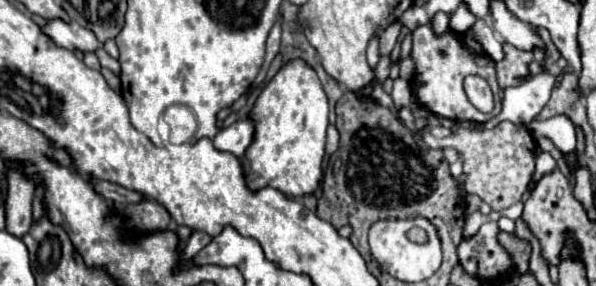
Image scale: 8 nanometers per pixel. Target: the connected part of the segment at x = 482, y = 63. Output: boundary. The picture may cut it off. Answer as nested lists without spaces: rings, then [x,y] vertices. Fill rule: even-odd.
[[[431,25],[417,27],[413,31],[413,57],[415,57],[415,63],[417,63],[417,79],[415,79],[417,89],[415,89],[415,95],[417,95],[419,103],[425,109],[429,109],[431,113],[437,113],[437,115],[453,119],[453,121],[467,119],[467,121],[477,121],[477,123],[487,123],[495,115],[501,113],[495,63],[489,57],[477,57],[477,55],[469,53],[469,49],[465,49],[461,45],[461,41],[457,39],[455,33],[445,33],[443,37],[435,37],[433,31],[431,31]],[[467,75],[479,75],[491,85],[491,91],[495,95],[495,109],[489,115],[483,115],[479,109],[475,109],[469,103],[469,99],[463,91],[463,79]]]

